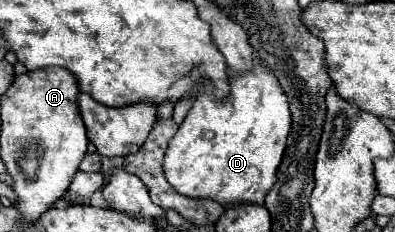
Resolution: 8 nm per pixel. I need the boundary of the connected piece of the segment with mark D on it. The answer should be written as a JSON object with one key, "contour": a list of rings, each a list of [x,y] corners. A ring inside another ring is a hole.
{"contour":[[[255,63],[251,73],[231,75],[231,93],[223,103],[213,99],[213,91],[205,91],[193,107],[189,109],[185,121],[179,125],[177,133],[171,137],[169,147],[163,159],[163,173],[169,185],[185,197],[193,199],[213,199],[223,207],[231,207],[237,203],[255,203],[263,205],[269,187],[277,181],[277,167],[281,163],[285,141],[291,131],[291,111],[289,101],[279,87],[279,81],[273,73],[263,65]],[[203,131],[211,131],[211,137],[205,137]]]}

